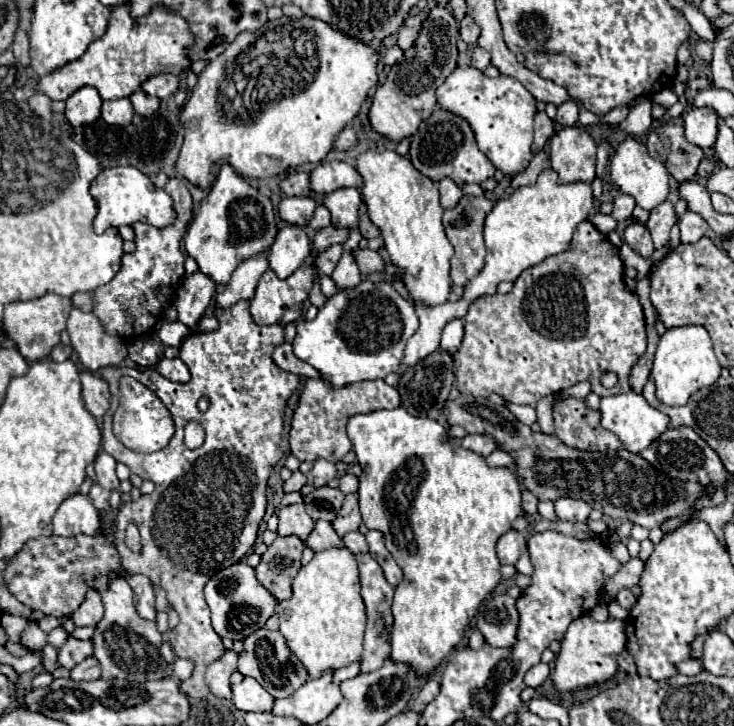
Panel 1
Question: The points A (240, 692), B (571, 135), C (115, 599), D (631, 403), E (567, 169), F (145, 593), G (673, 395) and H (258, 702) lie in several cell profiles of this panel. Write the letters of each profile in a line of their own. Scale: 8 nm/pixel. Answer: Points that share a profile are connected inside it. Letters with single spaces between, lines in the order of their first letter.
A H
B E
C
D
F
G

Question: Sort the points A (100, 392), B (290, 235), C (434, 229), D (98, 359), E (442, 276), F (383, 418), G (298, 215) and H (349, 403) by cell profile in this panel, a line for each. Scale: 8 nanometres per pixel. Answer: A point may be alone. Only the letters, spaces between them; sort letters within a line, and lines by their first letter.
A
B
C E
D
F
G
H

